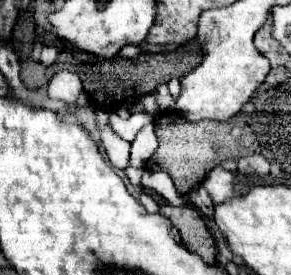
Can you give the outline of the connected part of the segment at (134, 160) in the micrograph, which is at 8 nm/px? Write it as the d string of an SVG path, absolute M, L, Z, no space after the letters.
M153 126L141 128L135 140L131 142L131 166L143 168L155 150L157 150L157 136Z

